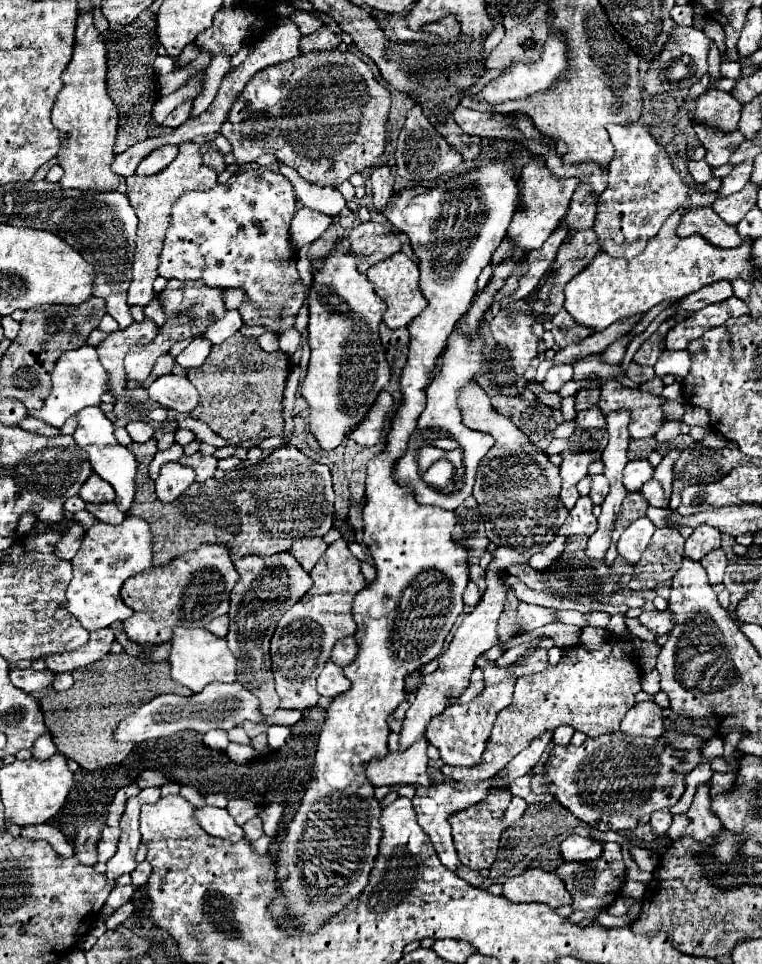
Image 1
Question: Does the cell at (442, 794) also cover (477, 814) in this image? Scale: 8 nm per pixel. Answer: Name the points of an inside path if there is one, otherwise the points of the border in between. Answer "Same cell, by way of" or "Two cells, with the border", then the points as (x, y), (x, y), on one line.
Two cells, with the border (455, 847), (448, 817), (456, 811), (463, 811), (466, 807), (472, 807), (472, 805), (480, 803), (480, 801), (486, 799), (489, 794), (498, 788)

